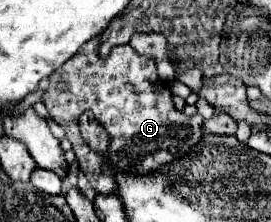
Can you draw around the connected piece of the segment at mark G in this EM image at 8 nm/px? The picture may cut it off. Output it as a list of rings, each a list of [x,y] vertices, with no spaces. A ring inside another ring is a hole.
[[[93,38],[93,42],[81,46],[81,54],[77,54],[73,62],[65,62],[65,66],[57,70],[57,74],[49,76],[49,86],[43,94],[43,102],[51,118],[65,130],[67,138],[71,140],[79,168],[87,176],[95,192],[115,194],[117,184],[113,182],[109,164],[115,164],[121,170],[129,172],[157,170],[157,166],[163,166],[173,158],[181,158],[181,154],[187,154],[189,148],[201,140],[203,118],[199,114],[185,116],[173,106],[171,90],[159,78],[153,58],[137,54],[129,44],[111,48],[109,56],[103,58],[99,56],[99,42],[101,38]],[[59,82],[67,82],[69,90],[61,90],[57,86]],[[85,110],[91,110],[95,114],[95,118],[105,126],[111,138],[107,158],[93,154],[79,134],[77,120]]]

